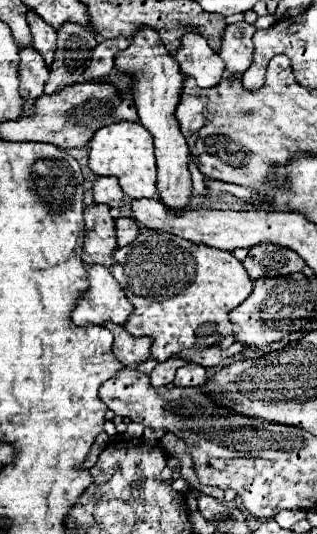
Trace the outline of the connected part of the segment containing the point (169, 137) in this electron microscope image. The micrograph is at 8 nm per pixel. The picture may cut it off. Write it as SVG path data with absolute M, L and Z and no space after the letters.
M142 28L142 30L138 30L138 34L132 36L130 46L116 56L114 68L122 74L130 74L130 78L132 78L130 94L134 98L138 118L140 118L142 126L154 138L160 202L172 212L182 212L182 210L186 210L186 206L190 204L194 194L192 194L192 180L190 180L190 172L188 172L188 156L190 156L188 144L186 144L186 138L182 136L180 124L174 116L176 106L180 102L180 94L182 94L182 82L184 82L178 62L166 52L156 30Z

